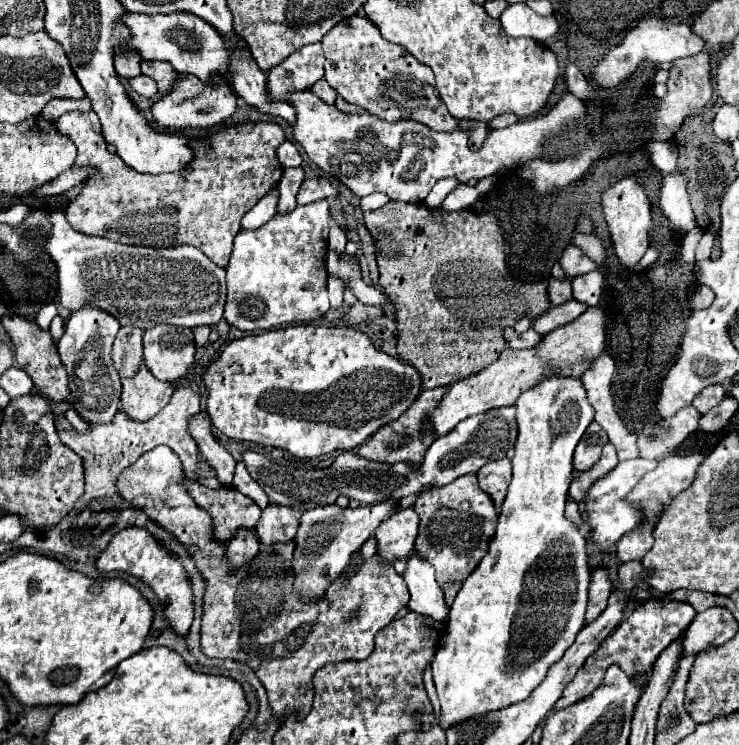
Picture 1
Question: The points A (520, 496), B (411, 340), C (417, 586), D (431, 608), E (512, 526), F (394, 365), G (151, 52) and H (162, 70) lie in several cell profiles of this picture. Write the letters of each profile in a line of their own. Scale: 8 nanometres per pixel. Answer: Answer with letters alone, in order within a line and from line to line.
A E
B
C D
F
G
H

